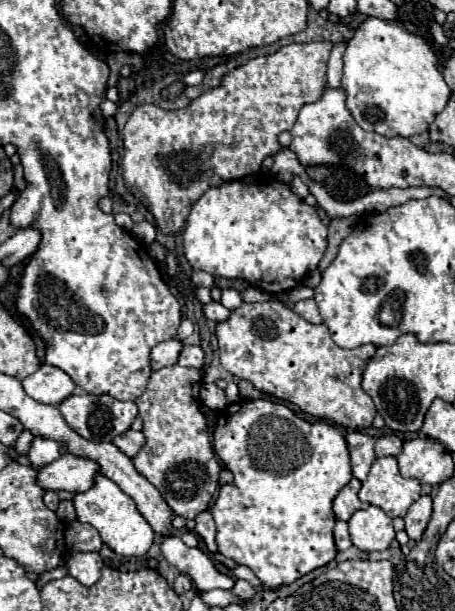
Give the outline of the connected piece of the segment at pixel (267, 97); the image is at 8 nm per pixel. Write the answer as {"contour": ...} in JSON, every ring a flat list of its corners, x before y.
{"contour":[[310,42,310,44,290,44,290,46,282,46,278,52,270,54,270,56,260,56,260,58,254,58,250,62,246,62,244,66,238,66,236,70,228,72,222,82,216,86,216,88,210,88,206,92,202,92,202,96,198,96,196,100,190,102,188,108,184,110,162,110,154,104,142,104,138,106,130,120,126,122,124,126,124,160,122,160,122,174,124,174,124,184,126,184,126,190,136,196,156,218,156,224,160,226,160,230,164,234,176,234,186,218,188,218,188,210,192,210,192,204,196,202,196,198,200,198,200,194,204,194,204,190,208,190,212,184,214,184,214,178,220,176,222,180,228,180,226,176,230,176,230,180,236,180,236,178,246,178,246,176,252,176,252,174,258,174,260,172,260,166,262,166,262,160,266,156,274,156,278,150,280,150,280,142,278,142,278,134,286,132,286,130,292,130,294,122,296,122,296,114,300,112,300,104,312,104,316,102,316,98,320,98,320,94,324,94,324,88,326,88,326,64,328,64,328,56,330,56,330,50,332,50,332,44,330,42]]}

